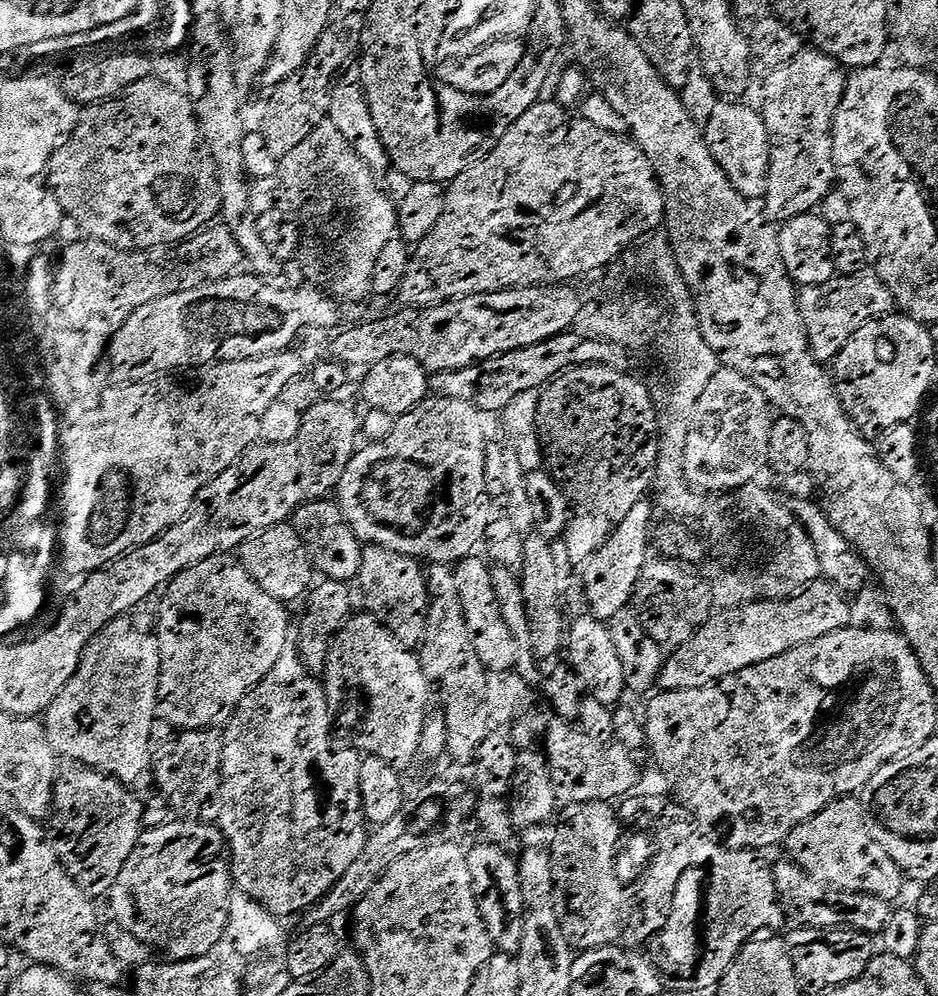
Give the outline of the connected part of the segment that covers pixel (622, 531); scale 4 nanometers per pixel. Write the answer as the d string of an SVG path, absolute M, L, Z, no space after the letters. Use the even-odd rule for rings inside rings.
M651 499L638 501L634 510L630 510L630 514L626 514L626 518L622 518L622 522L616 525L607 542L593 556L583 561L584 600L588 603L587 611L597 620L610 621L614 614L618 614L618 610L633 603L636 583L650 559L650 529L654 524L652 512L654 504Z

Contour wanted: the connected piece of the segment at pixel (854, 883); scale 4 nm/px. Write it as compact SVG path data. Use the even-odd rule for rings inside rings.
M841 798L827 804L814 818L802 822L788 835L787 859L818 882L839 888L841 892L861 892L874 898L896 902L904 892L905 873L874 842L866 826L864 807L856 798Z

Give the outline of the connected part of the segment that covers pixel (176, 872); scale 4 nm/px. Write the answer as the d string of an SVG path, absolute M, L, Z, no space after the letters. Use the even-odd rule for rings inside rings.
M173 819L173 824L141 831L136 849L130 854L118 882L110 893L115 923L126 926L134 938L142 938L157 953L165 952L172 960L193 960L215 953L216 943L225 939L224 927L228 921L228 894L234 881L226 859L224 833L212 822Z

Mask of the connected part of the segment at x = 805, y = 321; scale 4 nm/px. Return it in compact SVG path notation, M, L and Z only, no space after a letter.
M875 271L859 272L853 276L833 276L830 282L822 282L818 286L800 288L798 292L800 306L800 321L808 339L808 349L812 351L813 358L825 366L835 361L836 355L866 326L866 322L879 320L897 311L894 294L876 276Z

